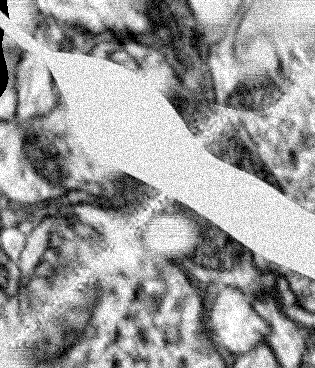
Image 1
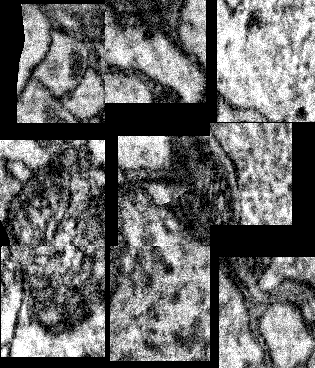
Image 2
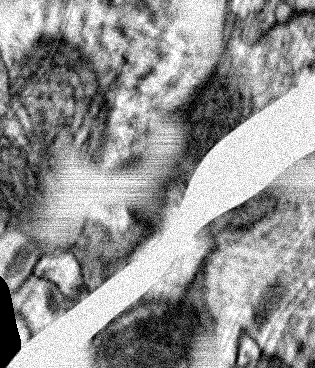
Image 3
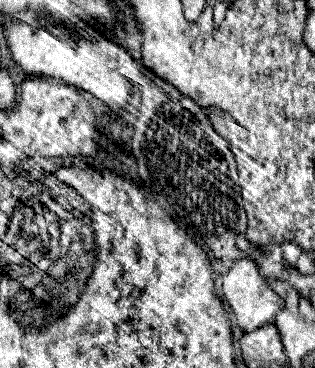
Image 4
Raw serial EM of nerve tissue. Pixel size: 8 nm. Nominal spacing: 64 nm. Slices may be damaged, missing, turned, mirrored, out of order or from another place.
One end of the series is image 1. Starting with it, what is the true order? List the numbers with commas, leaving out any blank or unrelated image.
1, 4, 2, 3

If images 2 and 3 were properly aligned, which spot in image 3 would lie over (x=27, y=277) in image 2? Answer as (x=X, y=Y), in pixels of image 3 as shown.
(x=14, y=87)

